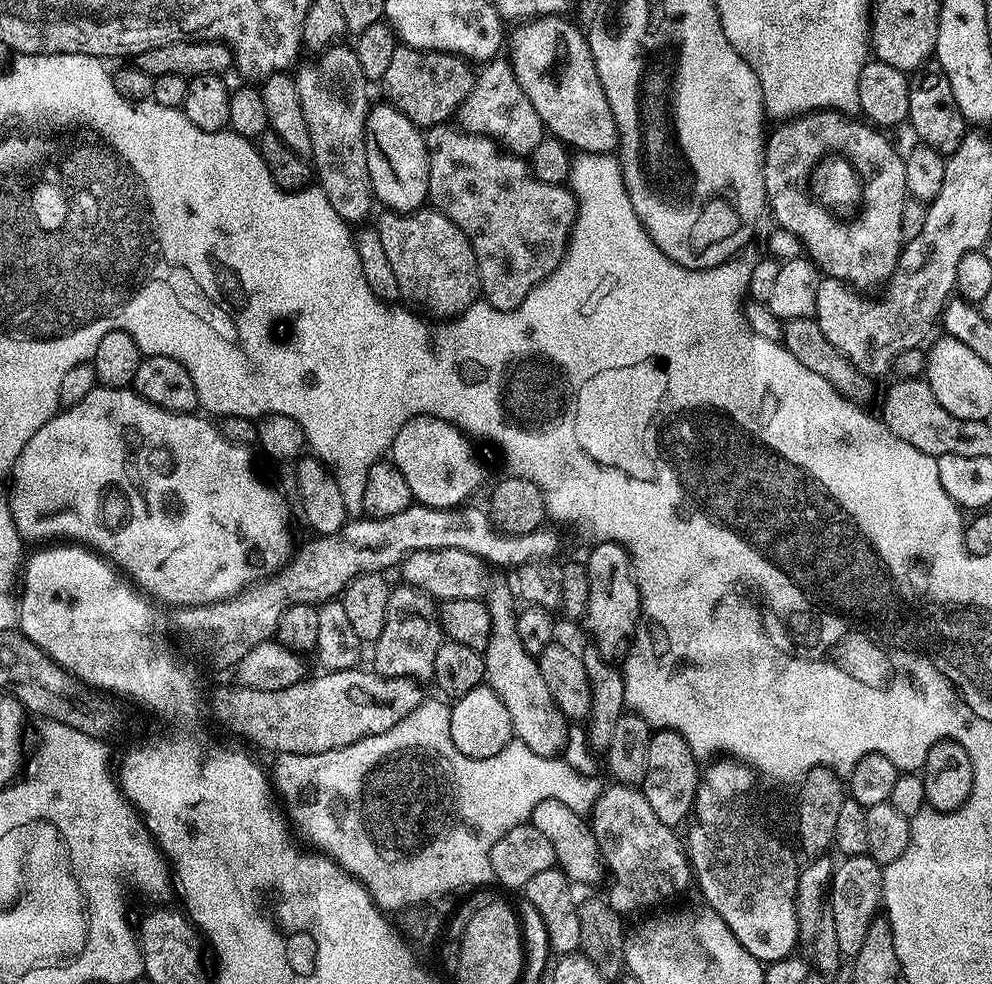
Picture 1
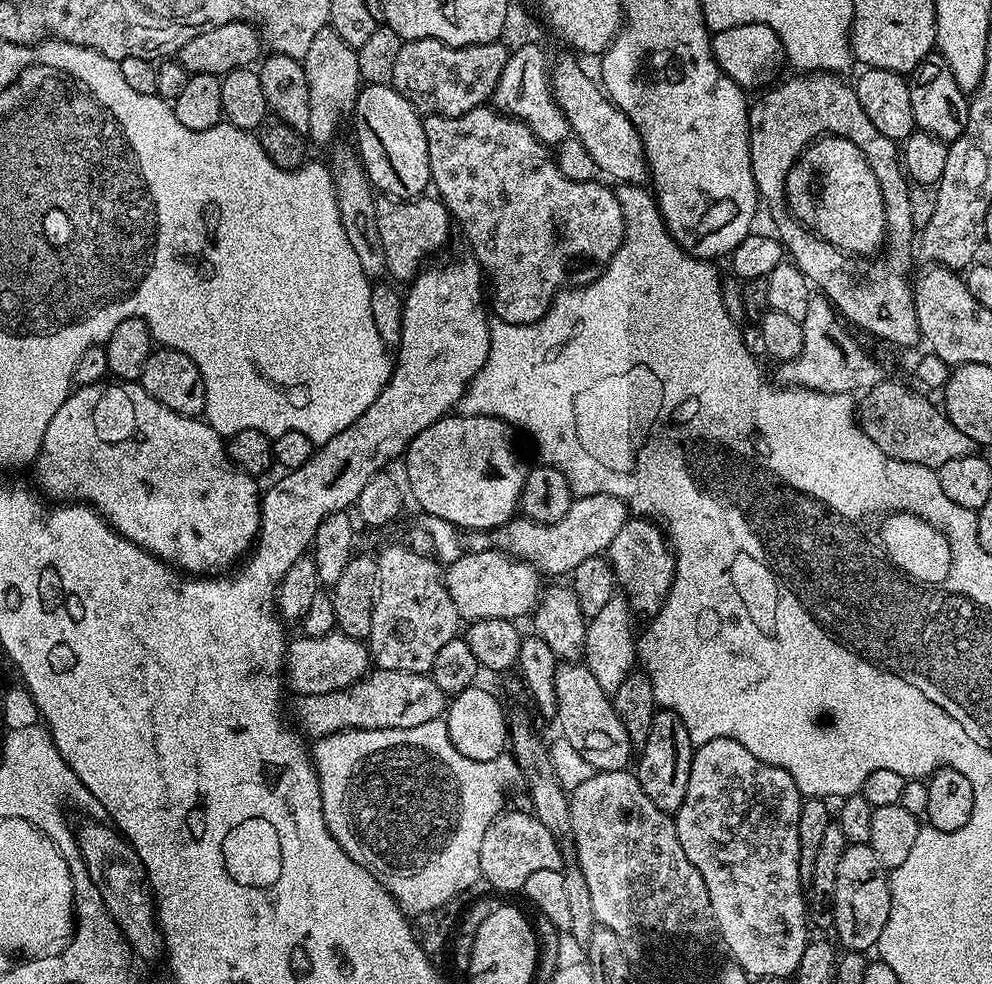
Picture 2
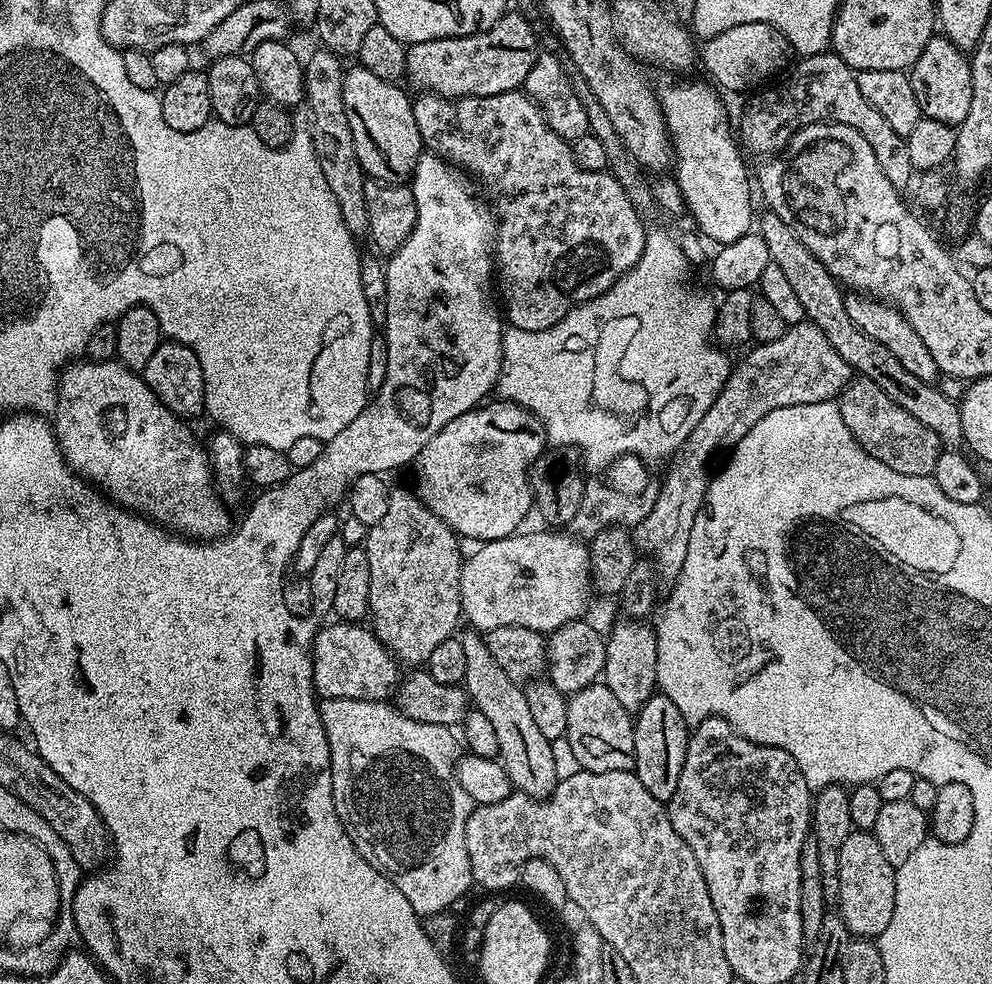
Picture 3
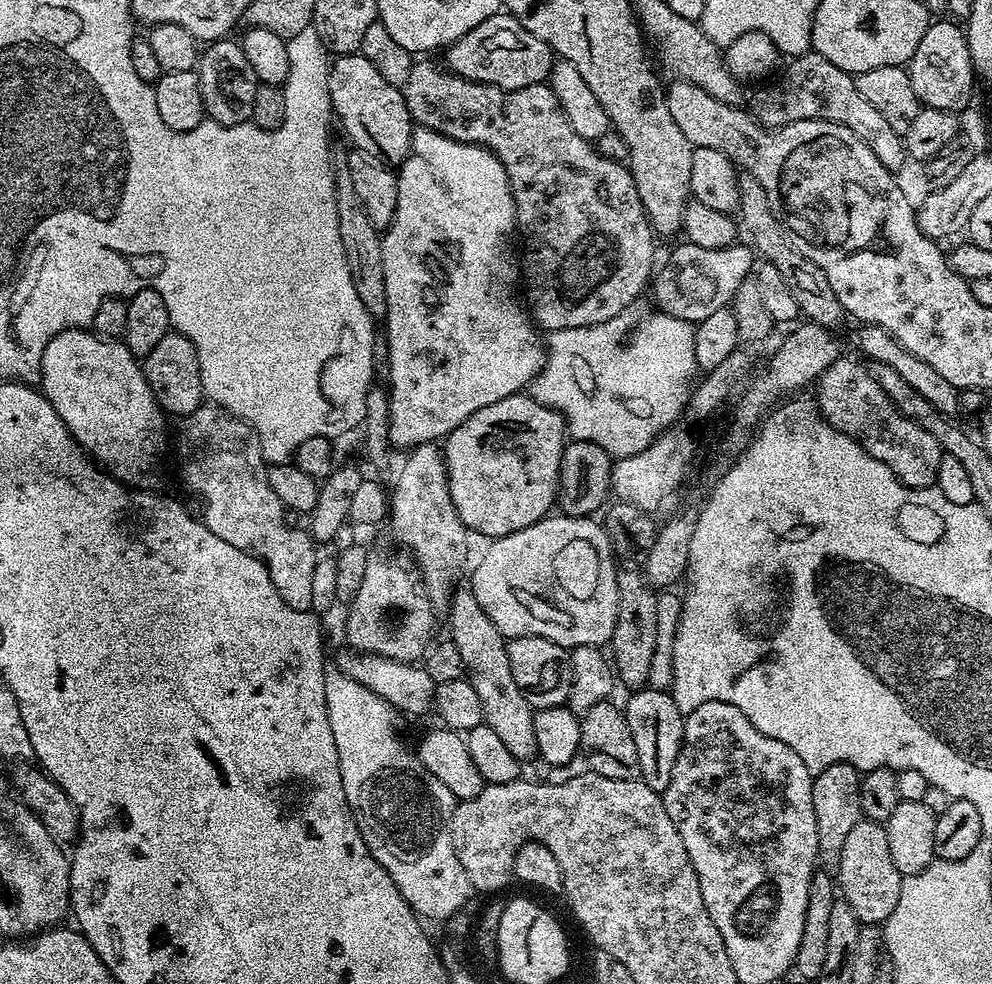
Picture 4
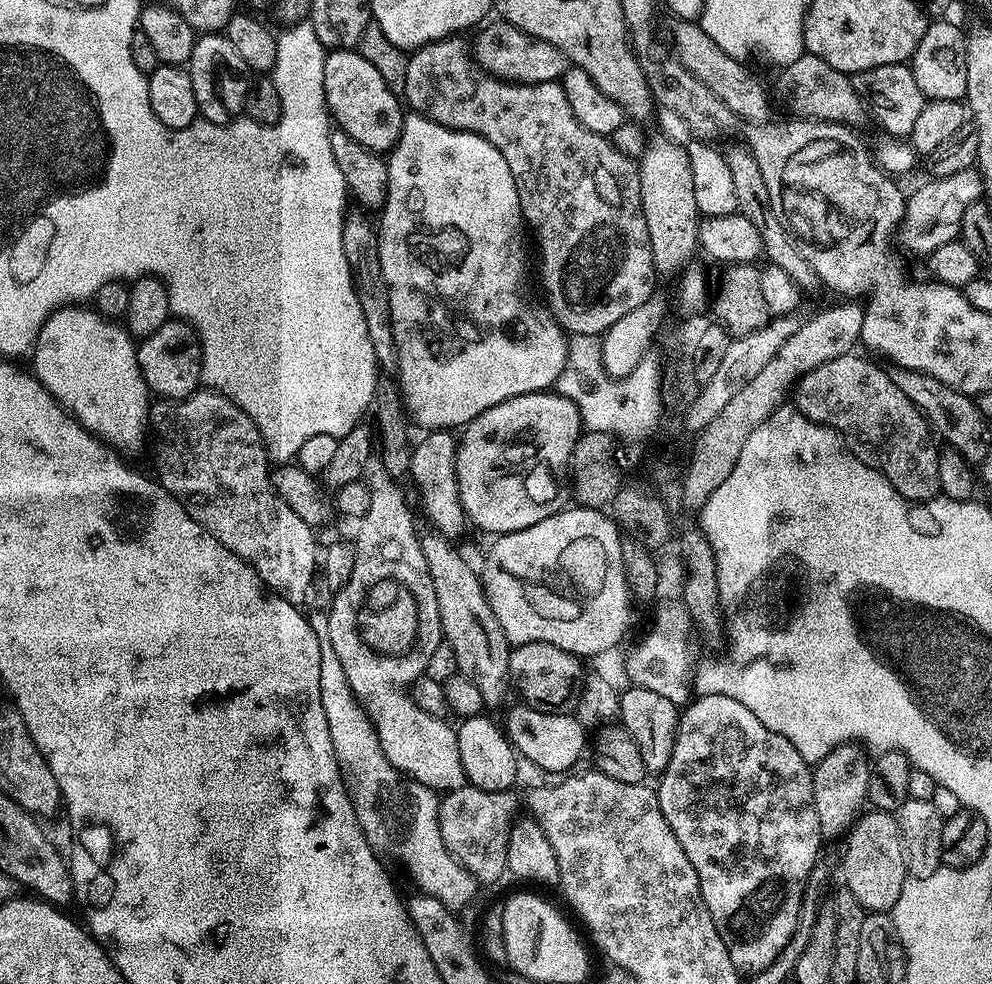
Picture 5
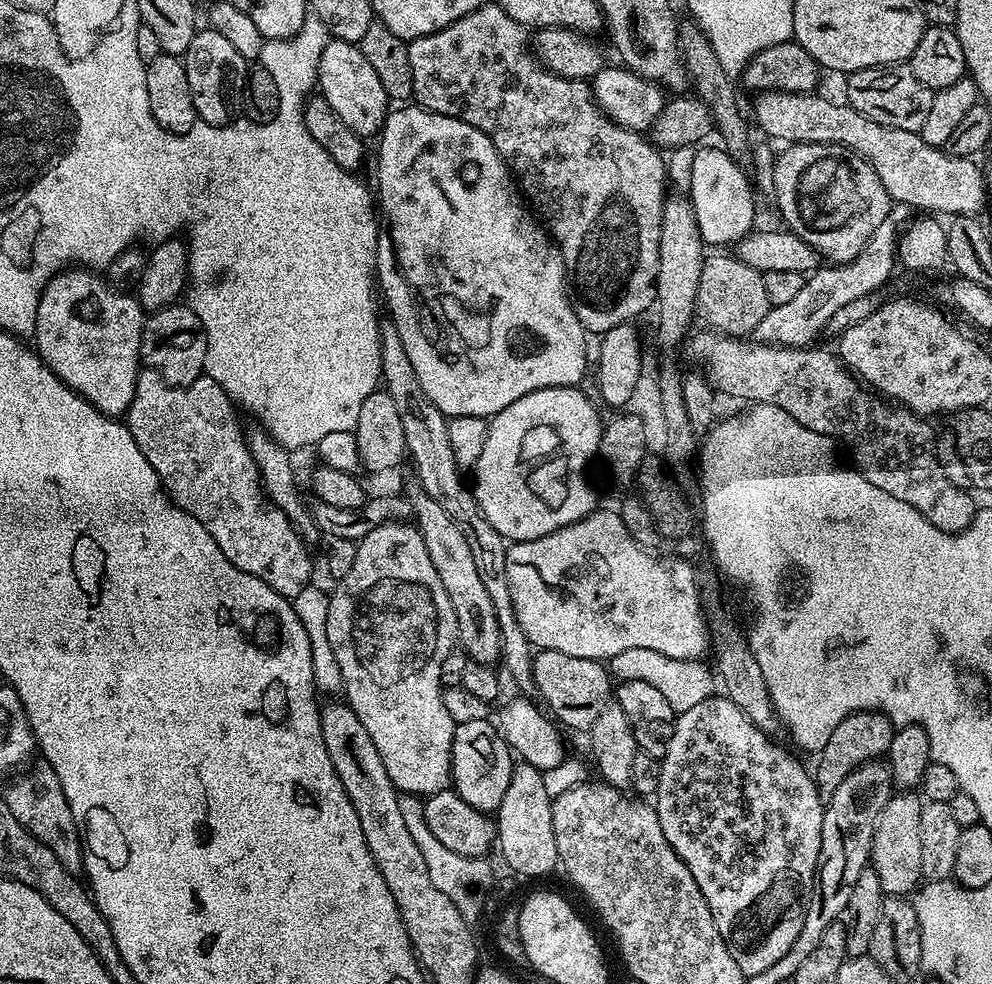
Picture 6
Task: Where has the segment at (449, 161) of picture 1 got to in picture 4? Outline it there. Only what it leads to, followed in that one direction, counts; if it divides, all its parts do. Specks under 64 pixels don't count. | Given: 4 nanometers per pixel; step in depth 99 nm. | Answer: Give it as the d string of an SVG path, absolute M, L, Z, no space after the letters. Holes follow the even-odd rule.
M420 58L413 63L410 78L406 78L402 89L404 101L410 110L413 121L419 127L429 128L446 138L457 140L463 144L476 144L479 148L486 148L496 155L498 162L502 162L502 166L508 175L508 185L512 188L512 197L516 203L516 223L522 236L524 232L525 238L528 239L528 304L526 300L526 308L537 329L550 333L567 328L585 328L586 326L601 324L618 314L629 311L635 305L632 303L643 292L645 295L646 289L654 276L654 265L657 263L656 248L652 245L654 233L651 224L648 223L648 215L644 213L644 207L638 198L638 190L634 186L634 178L631 172L621 161L599 156L593 141L582 138L582 134L574 134L574 128L570 126L563 108L560 107L558 98L553 94L547 83L526 86L513 92L507 92L505 88L496 88L492 84L479 84L473 80L456 76L441 67L439 63L437 64L432 61L432 58Z

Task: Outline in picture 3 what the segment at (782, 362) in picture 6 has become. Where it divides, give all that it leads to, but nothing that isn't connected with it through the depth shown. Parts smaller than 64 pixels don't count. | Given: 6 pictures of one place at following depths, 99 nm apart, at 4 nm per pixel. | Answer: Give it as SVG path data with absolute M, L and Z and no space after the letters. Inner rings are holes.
M856 378L838 397L842 422L846 422L846 430L874 458L888 464L890 470L898 470L898 474L911 476L932 476L938 466L938 458L942 445L934 430L926 430L918 418L906 414L898 402L886 398L874 382Z

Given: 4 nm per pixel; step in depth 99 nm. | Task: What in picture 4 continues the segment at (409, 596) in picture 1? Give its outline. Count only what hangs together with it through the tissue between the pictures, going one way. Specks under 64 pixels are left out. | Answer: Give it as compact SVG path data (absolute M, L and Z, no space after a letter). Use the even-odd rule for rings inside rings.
M439 443L417 444L407 453L404 465L396 476L396 485L390 488L390 503L386 515L392 523L392 536L404 548L412 551L415 567L422 587L433 609L444 610L449 605L456 579L468 560L468 536L470 530L462 522L454 502L450 498L448 471Z

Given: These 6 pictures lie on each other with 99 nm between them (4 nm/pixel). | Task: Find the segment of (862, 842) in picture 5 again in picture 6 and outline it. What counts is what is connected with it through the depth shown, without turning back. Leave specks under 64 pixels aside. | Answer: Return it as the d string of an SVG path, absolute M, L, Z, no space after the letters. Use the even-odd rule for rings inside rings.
M900 790L888 799L882 814L878 814L870 867L878 874L878 882L882 882L882 890L887 895L907 897L915 893L921 883L923 809L921 797L915 791Z

